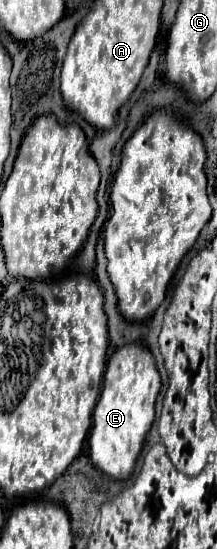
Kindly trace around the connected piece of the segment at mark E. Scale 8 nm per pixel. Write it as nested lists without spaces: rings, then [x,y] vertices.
[[[143,345],[119,347],[103,377],[101,397],[93,411],[93,427],[89,433],[91,463],[111,479],[127,479],[135,469],[135,461],[143,449],[145,437],[155,419],[155,401],[161,389],[161,377],[151,351]]]

